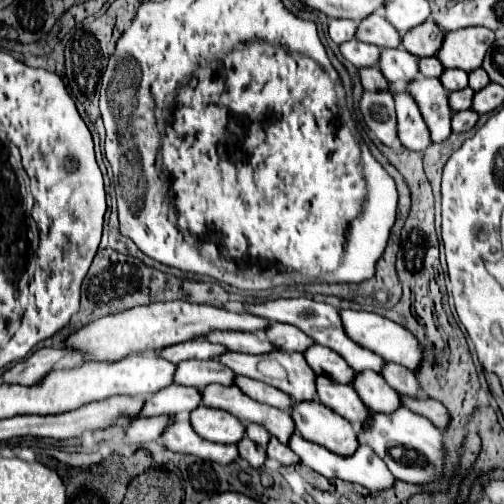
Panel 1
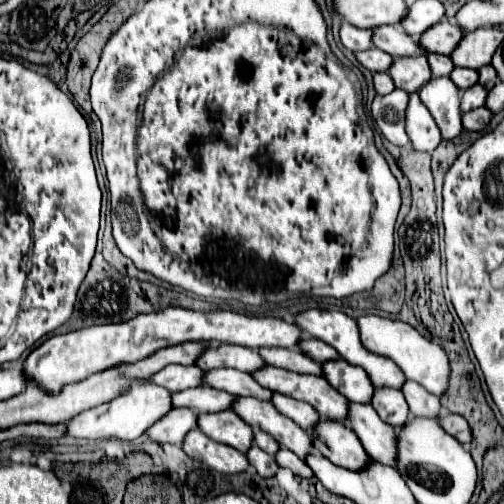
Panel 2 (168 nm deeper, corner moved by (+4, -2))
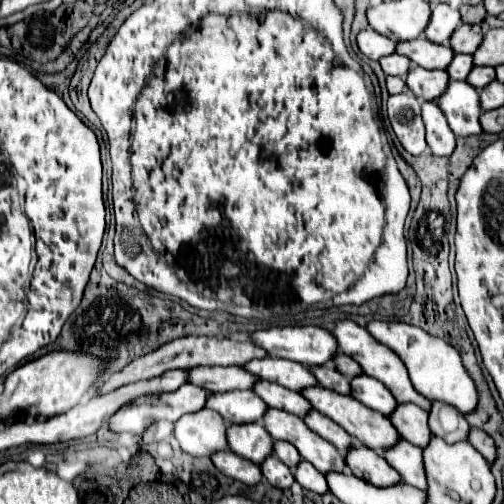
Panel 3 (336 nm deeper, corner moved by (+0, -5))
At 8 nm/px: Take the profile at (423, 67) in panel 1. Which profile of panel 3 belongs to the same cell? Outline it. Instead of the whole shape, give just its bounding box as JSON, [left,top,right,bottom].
[447,54,473,80]

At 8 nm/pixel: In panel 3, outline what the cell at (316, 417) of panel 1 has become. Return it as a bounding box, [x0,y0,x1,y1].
[347,446,401,488]

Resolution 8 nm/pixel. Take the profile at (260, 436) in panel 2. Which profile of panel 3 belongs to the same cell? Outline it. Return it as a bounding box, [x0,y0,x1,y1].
[273,440,301,470]

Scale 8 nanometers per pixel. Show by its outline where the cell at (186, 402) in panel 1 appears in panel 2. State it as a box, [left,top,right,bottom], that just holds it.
[173,387,233,413]

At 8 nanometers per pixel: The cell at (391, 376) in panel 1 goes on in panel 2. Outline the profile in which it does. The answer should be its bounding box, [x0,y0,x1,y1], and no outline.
[401,381,441,419]

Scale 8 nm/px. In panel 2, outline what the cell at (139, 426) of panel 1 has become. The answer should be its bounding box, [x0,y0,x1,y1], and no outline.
[145,409,197,443]

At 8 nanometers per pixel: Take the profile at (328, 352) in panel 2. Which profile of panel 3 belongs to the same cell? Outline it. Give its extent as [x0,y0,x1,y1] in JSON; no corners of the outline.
[335,352,363,378]

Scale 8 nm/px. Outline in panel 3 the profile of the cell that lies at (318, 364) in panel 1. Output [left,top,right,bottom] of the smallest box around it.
[351,374,397,414]

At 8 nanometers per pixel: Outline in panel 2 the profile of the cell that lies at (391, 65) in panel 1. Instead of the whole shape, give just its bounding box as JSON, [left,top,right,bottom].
[389,55,431,93]

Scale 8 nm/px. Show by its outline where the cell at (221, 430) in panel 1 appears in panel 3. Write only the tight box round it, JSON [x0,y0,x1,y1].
[229,422,273,464]

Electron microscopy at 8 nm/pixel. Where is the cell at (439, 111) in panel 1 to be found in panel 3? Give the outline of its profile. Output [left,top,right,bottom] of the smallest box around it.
[439,82,483,136]

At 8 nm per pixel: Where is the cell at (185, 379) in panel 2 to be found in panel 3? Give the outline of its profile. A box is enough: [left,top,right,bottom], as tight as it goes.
[189,366,259,392]

